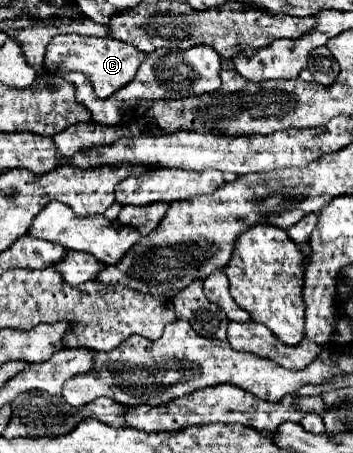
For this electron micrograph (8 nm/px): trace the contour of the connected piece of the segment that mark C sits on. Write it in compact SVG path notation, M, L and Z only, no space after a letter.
M59 34L49 42L43 66L47 68L49 74L57 74L57 76L69 70L81 70L91 78L95 94L99 98L107 98L135 78L139 64L143 60L145 60L143 52L137 52L131 44L125 44L111 36L95 38L95 36L79 36L79 34Z

